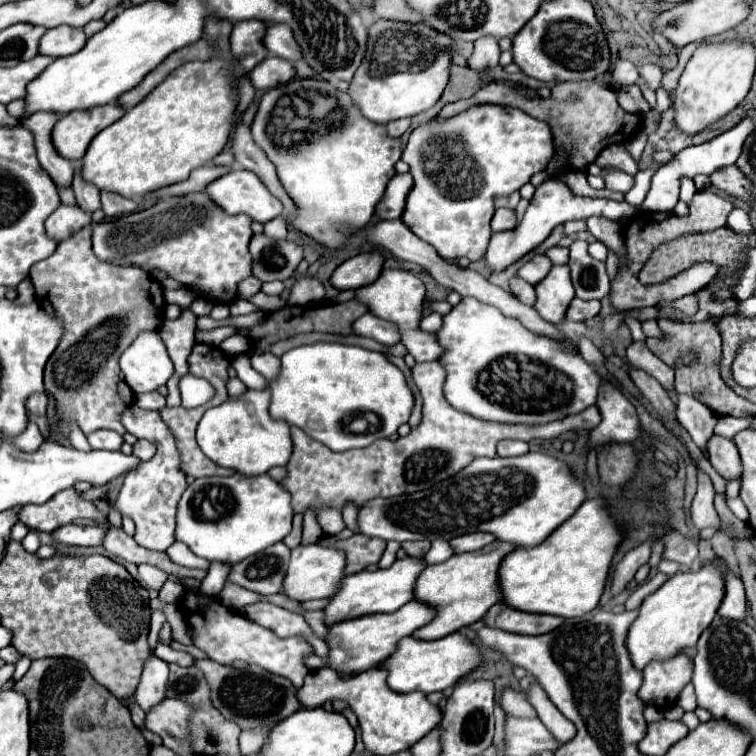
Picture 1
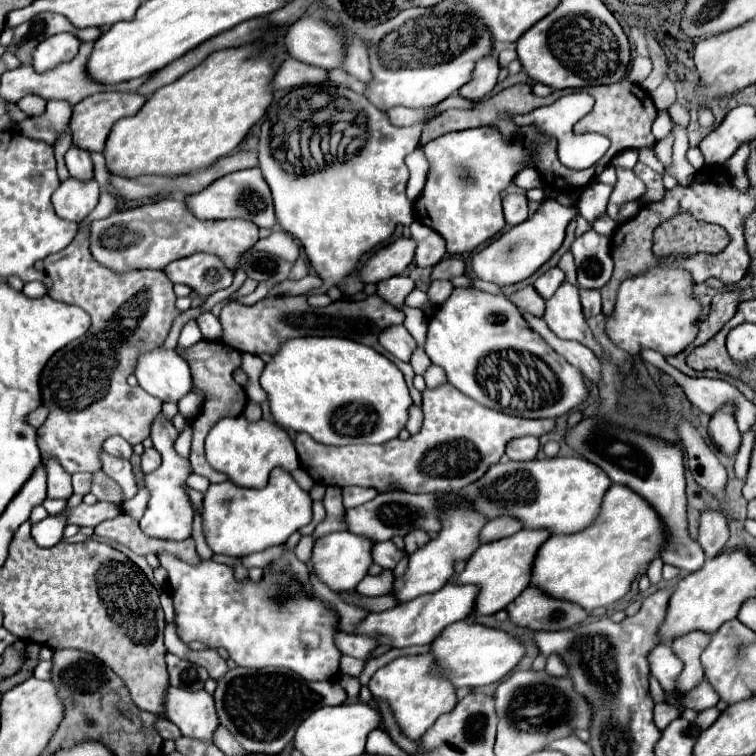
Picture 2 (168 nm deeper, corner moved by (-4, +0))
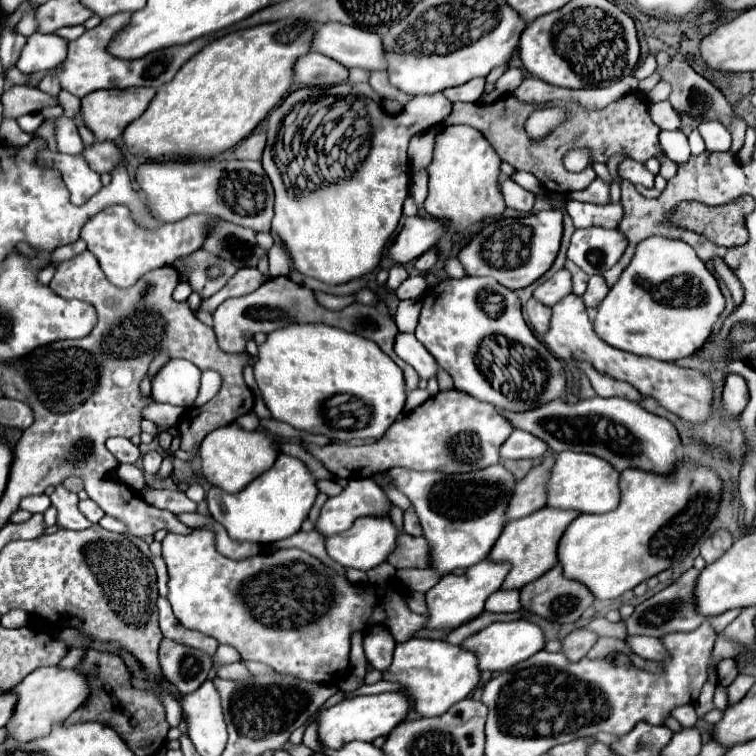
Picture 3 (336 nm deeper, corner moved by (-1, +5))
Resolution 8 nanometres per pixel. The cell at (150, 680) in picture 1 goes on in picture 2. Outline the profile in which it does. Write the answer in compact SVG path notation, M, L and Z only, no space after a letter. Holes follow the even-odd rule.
M168 686L162 716L174 722L184 736L198 740L212 740L218 726L214 700L206 690L190 694L184 688Z

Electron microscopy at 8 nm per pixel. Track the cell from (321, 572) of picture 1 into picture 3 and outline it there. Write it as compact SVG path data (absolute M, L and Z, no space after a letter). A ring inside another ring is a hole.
M359 517L351 529L335 537L327 537L325 545L327 545L329 557L341 563L343 567L369 571L381 565L383 561L387 561L389 553L397 547L397 537L399 537L399 529L393 525L391 517Z

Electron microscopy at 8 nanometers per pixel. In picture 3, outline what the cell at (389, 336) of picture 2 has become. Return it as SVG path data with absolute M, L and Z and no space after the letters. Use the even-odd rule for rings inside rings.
M399 333L397 341L395 341L395 353L409 363L421 379L431 379L437 377L439 373L439 365L433 359L433 355L417 341L417 337L413 333Z

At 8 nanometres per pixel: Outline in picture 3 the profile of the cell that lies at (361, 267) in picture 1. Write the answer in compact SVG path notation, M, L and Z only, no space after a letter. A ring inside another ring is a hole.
M407 217L401 233L389 249L389 257L395 263L409 263L433 249L443 235L445 225L433 217Z

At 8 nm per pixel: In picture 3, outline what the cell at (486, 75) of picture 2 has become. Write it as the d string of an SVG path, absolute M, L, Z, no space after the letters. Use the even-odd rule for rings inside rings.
M471 79L469 83L461 85L461 87L453 87L453 89L445 89L443 95L451 101L451 103L457 103L457 101L467 101L467 103L475 103L479 101L481 93L483 93L483 87L485 87L485 79Z

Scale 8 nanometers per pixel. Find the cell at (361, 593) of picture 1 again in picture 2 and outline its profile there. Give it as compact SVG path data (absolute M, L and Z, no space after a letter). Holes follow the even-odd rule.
M452 504L450 508L444 510L442 520L444 520L444 524L442 524L440 534L434 540L430 540L426 546L418 548L414 554L410 554L406 572L402 576L394 578L390 594L400 604L408 602L412 598L440 590L454 574L454 560L458 560L458 558L468 560L470 554L480 546L478 544L478 532L486 524L486 520L480 514L476 514L472 508L466 508L464 504Z

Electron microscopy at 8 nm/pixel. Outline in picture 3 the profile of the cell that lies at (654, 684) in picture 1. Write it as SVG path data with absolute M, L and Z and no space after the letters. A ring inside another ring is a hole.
M633 635L633 637L627 637L625 639L629 643L629 647L643 659L649 659L649 661L663 661L667 657L667 651L665 647L661 645L659 639L655 637L641 637L641 635Z

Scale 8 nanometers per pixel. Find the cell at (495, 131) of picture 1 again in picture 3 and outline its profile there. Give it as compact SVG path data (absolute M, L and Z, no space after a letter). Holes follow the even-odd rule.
M469 125L445 127L443 133L437 135L433 161L427 167L429 195L423 205L425 211L455 227L455 231L461 231L485 217L501 215L506 205L498 183L499 165L501 161L497 153L477 129L471 129Z

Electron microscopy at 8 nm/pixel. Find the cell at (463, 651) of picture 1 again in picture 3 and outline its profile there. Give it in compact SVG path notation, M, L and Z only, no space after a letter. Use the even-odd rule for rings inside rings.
M523 619L501 621L501 623L491 623L483 631L479 631L477 635L469 637L463 643L463 647L477 655L481 671L493 671L495 673L495 671L505 671L505 669L529 659L537 651L541 651L545 647L545 635L543 635L541 627L531 623L531 621L523 621Z

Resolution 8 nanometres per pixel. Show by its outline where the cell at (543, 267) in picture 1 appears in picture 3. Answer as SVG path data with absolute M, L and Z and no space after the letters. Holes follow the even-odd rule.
M561 269L543 285L539 285L533 297L543 305L553 307L557 305L557 301L561 301L561 297L567 297L569 293L571 293L571 273L567 269Z

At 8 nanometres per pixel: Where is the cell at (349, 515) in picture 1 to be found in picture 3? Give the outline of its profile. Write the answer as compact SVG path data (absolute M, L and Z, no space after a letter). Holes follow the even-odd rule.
M325 479L325 481L319 481L317 485L319 485L319 489L321 489L323 493L327 493L329 497L333 497L333 495L339 495L339 493L343 491L343 487L341 487L337 481L333 481L333 479Z

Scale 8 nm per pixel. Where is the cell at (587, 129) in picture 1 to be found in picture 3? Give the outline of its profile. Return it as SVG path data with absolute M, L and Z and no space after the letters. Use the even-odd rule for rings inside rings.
M629 93L629 95L621 97L619 101L607 105L601 111L587 111L587 109L579 107L577 103L565 105L565 103L557 101L557 105L567 111L567 123L557 125L547 135L547 139L539 139L539 141L527 139L527 133L525 133L525 121L537 107L531 103L521 103L511 95L499 99L491 105L453 103L453 113L443 121L443 125L463 123L463 125L471 125L471 127L479 129L503 161L507 161L515 169L533 173L541 181L542 186L552 193L557 190L571 193L571 191L585 189L597 177L590 164L581 173L569 173L563 167L563 155L569 149L589 147L593 151L592 164L593 162L607 163L607 159L615 153L623 153L625 157L629 157L633 161L645 163L647 159L651 159L663 151L659 145L661 129L651 121L647 101L641 93Z

